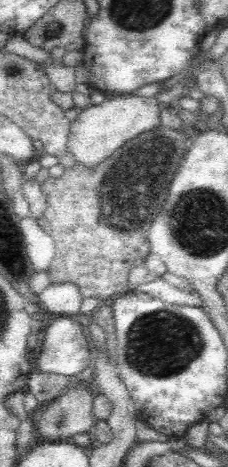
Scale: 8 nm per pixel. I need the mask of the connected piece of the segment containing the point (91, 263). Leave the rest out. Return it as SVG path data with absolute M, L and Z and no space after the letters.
M157 126L140 133L125 145L116 149L107 159L93 167L76 163L58 177L47 178L41 185L47 207L45 213L37 219L38 225L55 239L55 259L48 270L51 284L71 282L81 292L81 296L105 299L117 297L128 291L129 273L142 265L151 253L147 231L151 221L161 213L161 207L167 197L169 183L181 163L191 141L185 133L167 126Z

